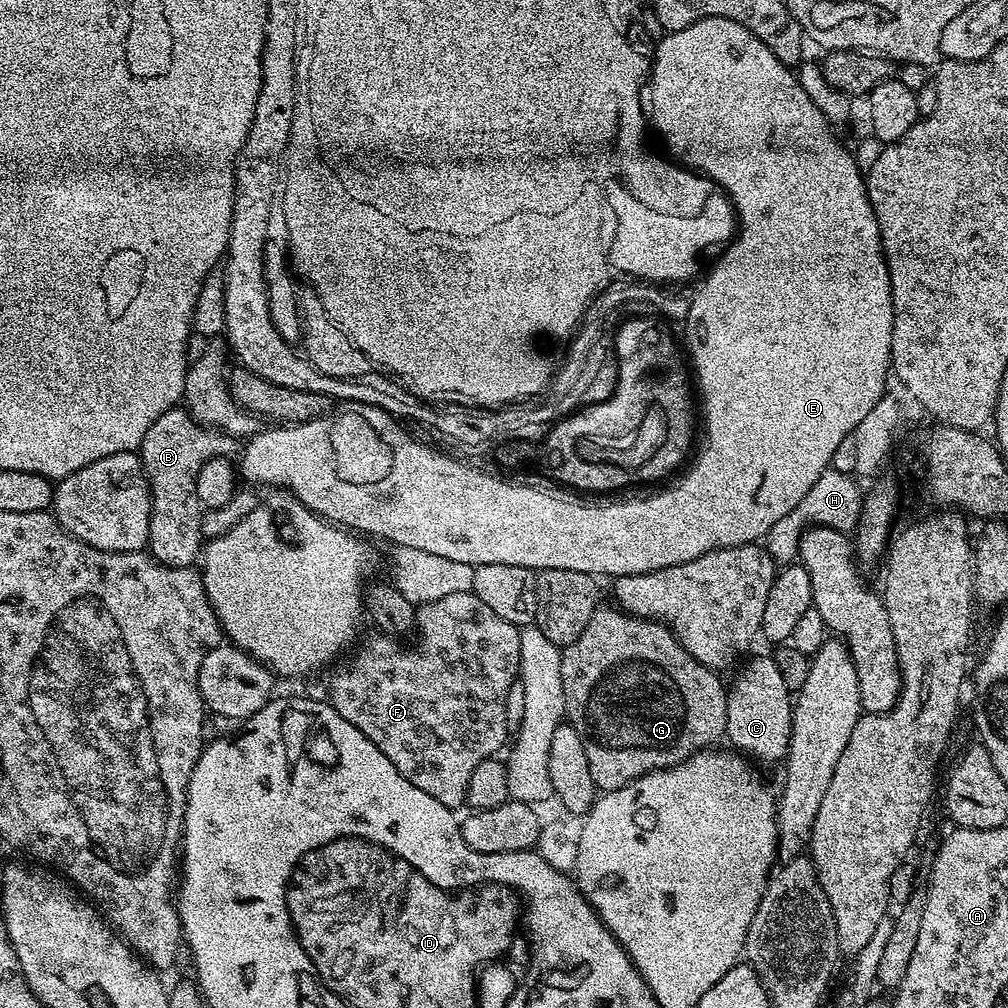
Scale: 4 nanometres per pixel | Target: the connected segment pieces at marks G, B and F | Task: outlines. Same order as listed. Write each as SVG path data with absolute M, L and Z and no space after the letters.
M597 606L590 615L590 620L586 623L586 628L582 631L581 636L574 643L564 646L560 654L566 720L567 723L574 726L574 730L578 730L578 738L582 738L582 746L586 746L586 758L590 762L590 778L601 793L618 790L622 786L634 782L639 776L644 776L647 772L656 772L659 768L673 768L675 764L682 763L696 752L703 752L709 746L715 745L712 744L715 740L723 741L727 730L727 694L729 689L726 687L725 681L720 681L716 677L719 675L713 669L702 666L702 662L694 659L676 641L676 635L664 624L654 620L641 620L639 616L633 616L631 612L623 611L616 606L611 607Z
M184 406L166 410L166 414L159 416L142 438L138 455L152 488L148 548L150 554L166 566L190 568L201 555L206 543L203 534L205 509L195 492L195 483L203 464L221 455L220 438L219 431L197 423Z
M470 591L462 594L446 594L446 598L438 598L438 602L419 605L416 608L415 631L420 632L420 641L417 642L416 648L407 648L406 645L400 644L404 642L397 637L387 634L375 634L376 636L364 641L361 639L355 645L354 651L345 655L335 665L336 673L328 684L326 700L334 710L338 710L338 714L342 714L342 718L346 718L346 722L350 722L350 726L358 726L358 730L362 730L362 734L366 734L366 738L370 738L370 742L374 742L374 746L378 746L378 750L382 750L382 754L386 754L386 758L394 762L398 774L402 774L406 782L418 786L418 790L426 790L430 798L438 798L438 802L442 802L442 806L446 806L449 810L456 810L459 809L459 804L463 805L467 801L470 774L474 774L474 766L478 766L478 762L483 760L493 759L499 753L496 751L500 747L503 749L509 739L506 694L510 694L510 686L520 675L520 628L506 622L506 618L498 618L498 614L494 614L494 610L490 610L490 606L482 602L482 598L478 598Z

